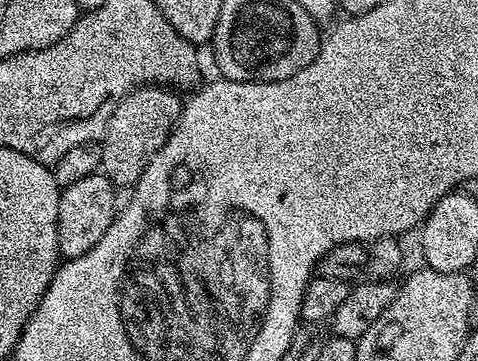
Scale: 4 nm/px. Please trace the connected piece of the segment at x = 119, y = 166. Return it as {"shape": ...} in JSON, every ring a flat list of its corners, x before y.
{"shape":[[141,86,138,90,126,94,117,104,117,108,113,108,113,116,109,116,107,130,101,139,101,170,116,187,134,187,145,172,149,160,153,160,153,156,171,135,184,104,184,99,175,94,178,93,166,86]]}

